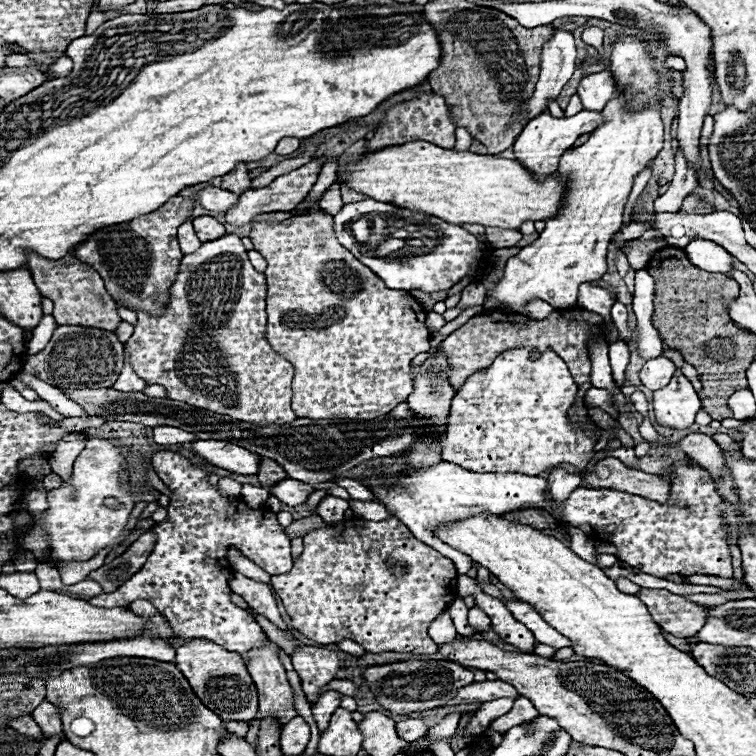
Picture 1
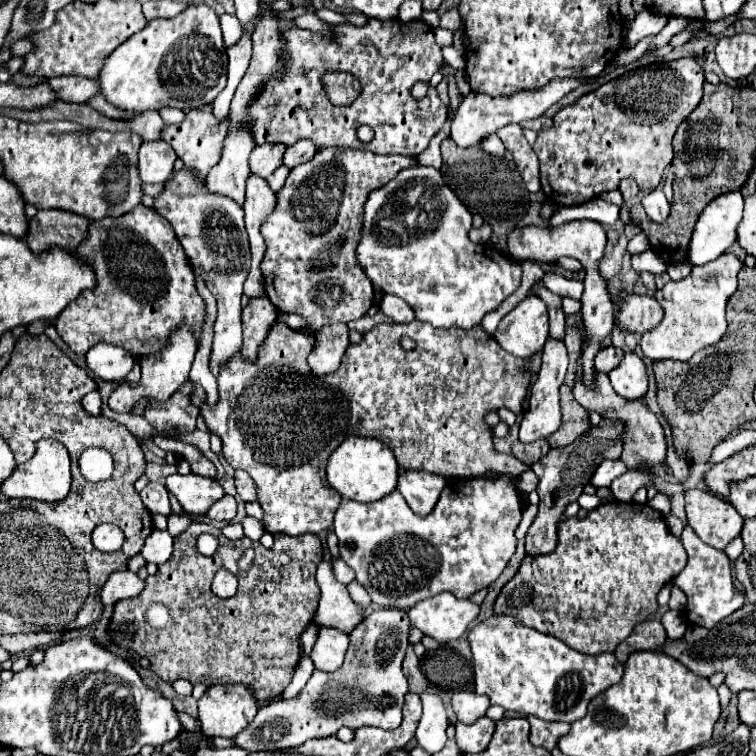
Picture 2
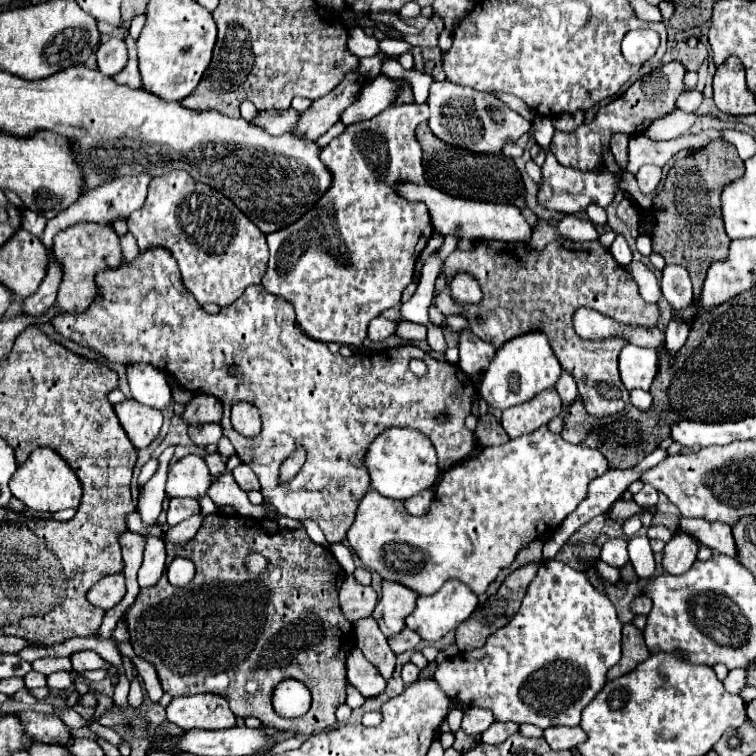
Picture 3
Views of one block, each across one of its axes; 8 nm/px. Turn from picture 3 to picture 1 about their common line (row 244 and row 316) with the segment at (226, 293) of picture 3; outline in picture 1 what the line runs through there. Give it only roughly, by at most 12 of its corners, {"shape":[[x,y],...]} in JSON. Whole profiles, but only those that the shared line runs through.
{"shape":[[236,234],[182,258],[124,352],[178,402],[286,424],[294,366]]}

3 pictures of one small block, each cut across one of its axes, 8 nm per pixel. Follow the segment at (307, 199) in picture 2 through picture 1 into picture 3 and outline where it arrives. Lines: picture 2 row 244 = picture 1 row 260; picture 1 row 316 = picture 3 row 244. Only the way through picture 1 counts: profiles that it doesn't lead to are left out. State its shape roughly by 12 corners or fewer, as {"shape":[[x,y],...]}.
{"shape":[[386,108],[322,148],[316,208],[266,234],[262,286],[360,346],[434,234],[416,126]]}

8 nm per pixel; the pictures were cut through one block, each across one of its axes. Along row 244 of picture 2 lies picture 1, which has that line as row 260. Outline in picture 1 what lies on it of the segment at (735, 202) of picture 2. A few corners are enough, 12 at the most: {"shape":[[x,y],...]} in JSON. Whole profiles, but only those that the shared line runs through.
{"shape":[[712,240],[684,250],[700,270],[728,274],[732,256]]}

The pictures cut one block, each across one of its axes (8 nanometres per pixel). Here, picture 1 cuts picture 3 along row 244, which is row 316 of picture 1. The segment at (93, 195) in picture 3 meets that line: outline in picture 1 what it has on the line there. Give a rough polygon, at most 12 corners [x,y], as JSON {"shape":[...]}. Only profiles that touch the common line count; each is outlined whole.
{"shape":[[44,316],[34,328],[26,354],[36,354],[48,344],[54,316]]}

